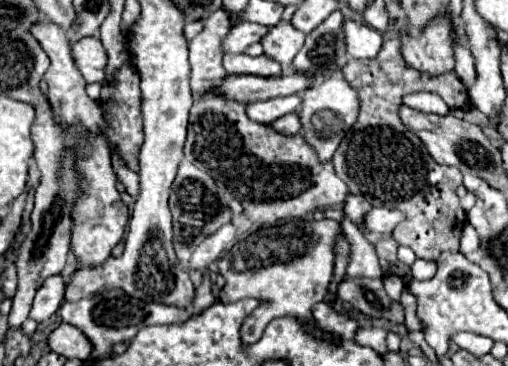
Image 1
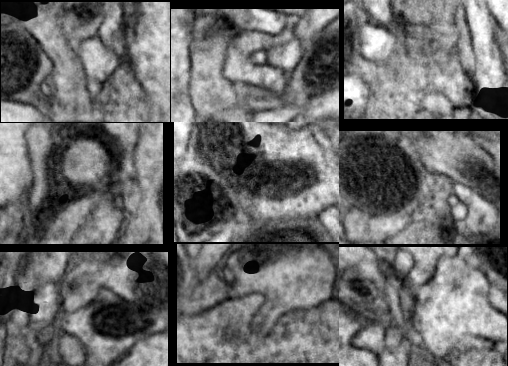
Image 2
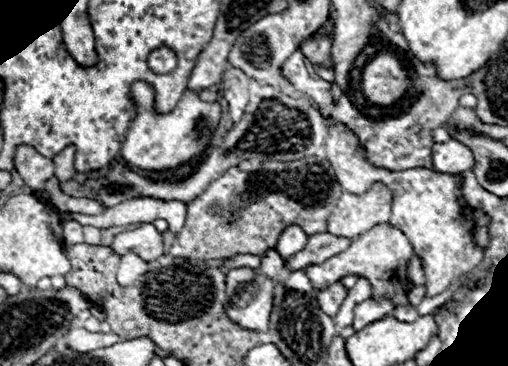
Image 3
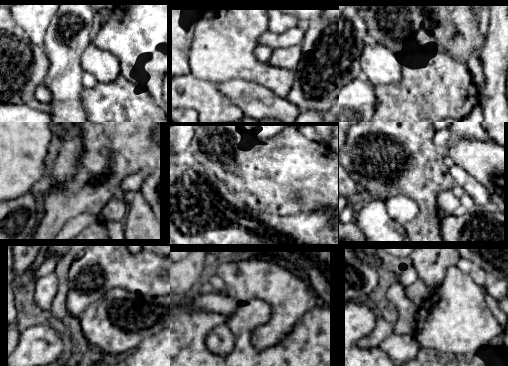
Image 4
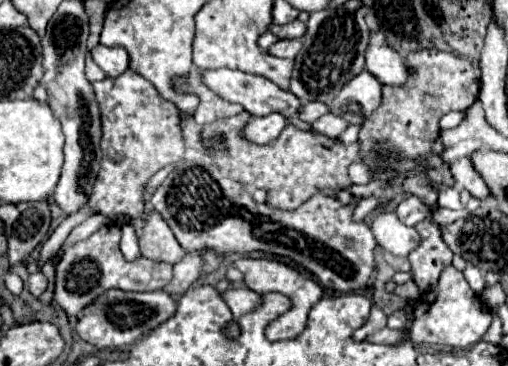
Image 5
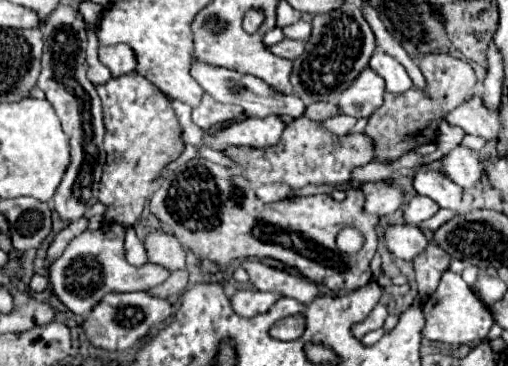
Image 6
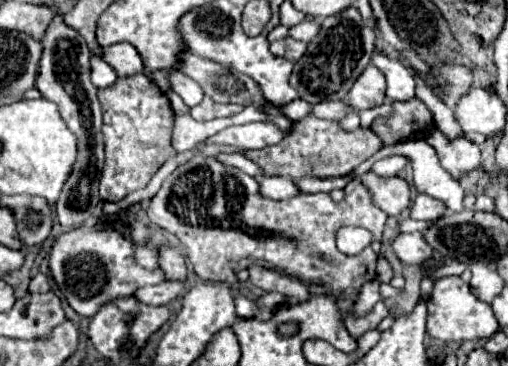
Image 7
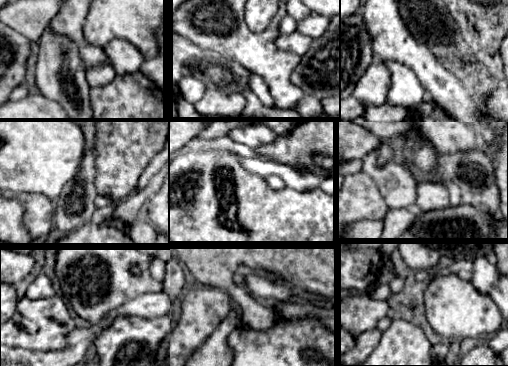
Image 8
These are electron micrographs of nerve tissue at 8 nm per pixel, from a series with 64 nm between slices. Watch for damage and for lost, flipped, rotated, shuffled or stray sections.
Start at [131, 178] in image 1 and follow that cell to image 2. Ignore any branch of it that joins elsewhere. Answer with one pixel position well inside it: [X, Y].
[131, 192]

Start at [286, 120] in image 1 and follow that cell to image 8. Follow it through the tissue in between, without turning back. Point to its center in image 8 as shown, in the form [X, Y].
[348, 109]

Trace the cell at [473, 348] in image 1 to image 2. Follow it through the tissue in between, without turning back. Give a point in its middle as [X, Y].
[478, 343]

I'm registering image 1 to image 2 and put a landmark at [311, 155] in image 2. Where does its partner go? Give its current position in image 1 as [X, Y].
[307, 158]

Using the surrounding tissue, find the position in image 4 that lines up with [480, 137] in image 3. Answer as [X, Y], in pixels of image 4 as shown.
[62, 55]

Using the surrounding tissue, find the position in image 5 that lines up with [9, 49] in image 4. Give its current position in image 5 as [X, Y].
[12, 45]

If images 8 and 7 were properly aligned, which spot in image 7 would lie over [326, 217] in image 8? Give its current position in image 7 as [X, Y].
[333, 220]

